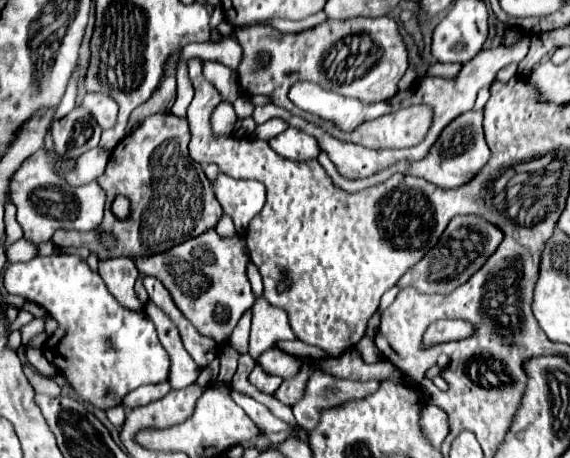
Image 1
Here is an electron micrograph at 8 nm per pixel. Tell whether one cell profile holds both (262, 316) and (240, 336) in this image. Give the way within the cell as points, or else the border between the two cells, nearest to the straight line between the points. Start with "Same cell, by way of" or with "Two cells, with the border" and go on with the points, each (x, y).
Two cells, with the border (248, 353), (248, 344), (250, 339), (250, 324), (252, 321), (252, 313), (250, 312), (250, 310)

